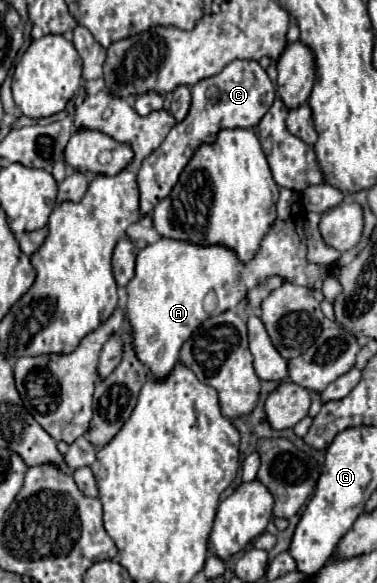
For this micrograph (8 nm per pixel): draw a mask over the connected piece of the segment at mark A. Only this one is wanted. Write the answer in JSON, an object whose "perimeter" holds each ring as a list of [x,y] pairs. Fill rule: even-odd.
{"perimeter":[[[282,187],[276,203],[276,221],[260,241],[256,257],[248,263],[240,261],[226,245],[192,245],[190,241],[172,241],[168,237],[160,237],[138,253],[134,277],[126,287],[126,317],[132,327],[136,355],[150,367],[154,379],[162,379],[174,369],[182,343],[204,319],[224,313],[232,305],[236,307],[252,287],[268,277],[278,275],[308,289],[322,287],[322,281],[332,275],[332,265],[316,265],[306,259],[304,215],[298,193]]]}

